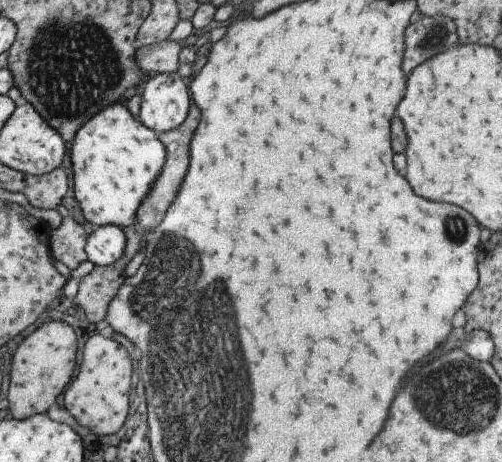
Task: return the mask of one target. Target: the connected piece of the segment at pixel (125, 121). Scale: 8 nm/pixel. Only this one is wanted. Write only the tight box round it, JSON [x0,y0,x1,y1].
[71,101,166,228]

